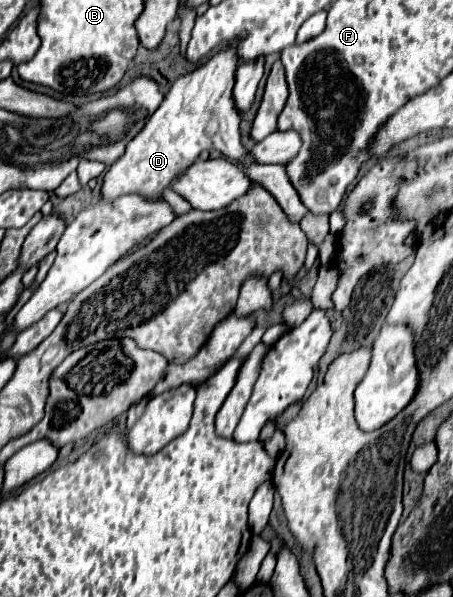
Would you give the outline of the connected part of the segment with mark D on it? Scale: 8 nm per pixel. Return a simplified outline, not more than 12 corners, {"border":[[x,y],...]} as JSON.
{"border":[[234,41],[178,77],[102,199],[160,197],[202,149],[266,187],[290,221],[306,215],[284,165],[240,141]]}

